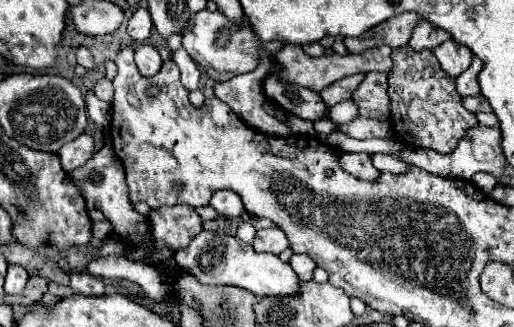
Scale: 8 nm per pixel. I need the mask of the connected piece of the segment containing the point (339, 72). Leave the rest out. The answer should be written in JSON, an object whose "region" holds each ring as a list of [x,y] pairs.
{"region":[[[287,45],[285,49],[281,49],[275,57],[277,61],[283,65],[283,79],[297,83],[301,87],[313,89],[313,91],[323,91],[327,85],[347,77],[347,75],[355,75],[355,73],[369,73],[369,71],[381,71],[381,73],[389,73],[391,71],[391,47],[383,45],[379,49],[369,49],[361,55],[321,55],[321,57],[309,57],[307,53],[303,53],[303,49],[299,45]]]}

